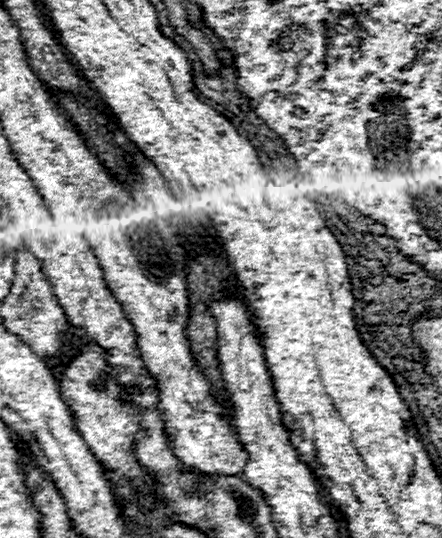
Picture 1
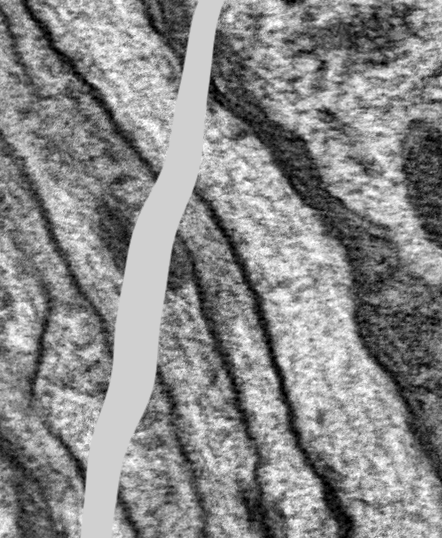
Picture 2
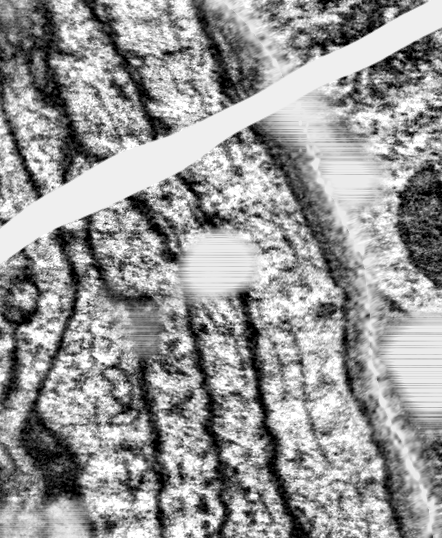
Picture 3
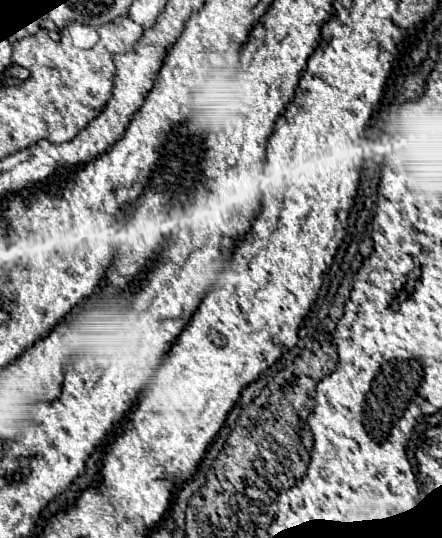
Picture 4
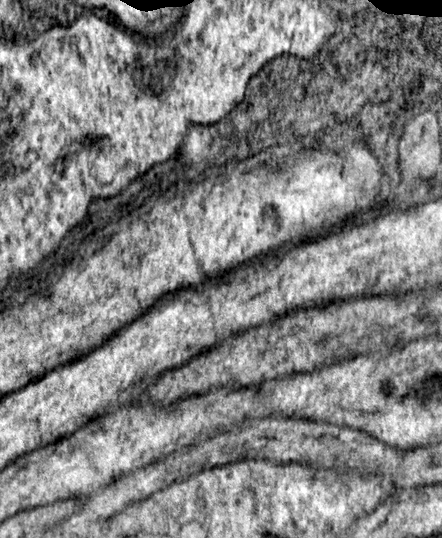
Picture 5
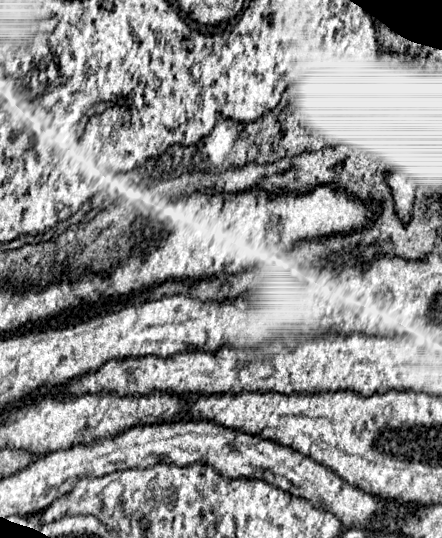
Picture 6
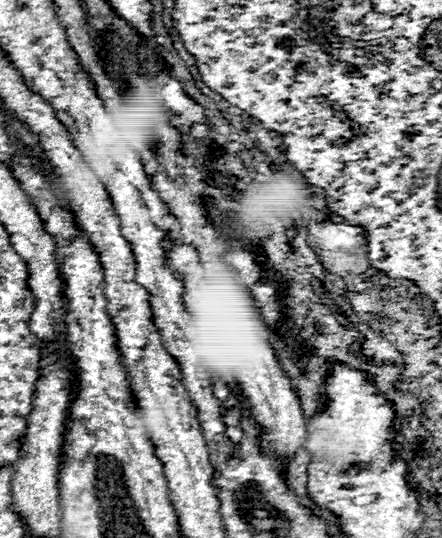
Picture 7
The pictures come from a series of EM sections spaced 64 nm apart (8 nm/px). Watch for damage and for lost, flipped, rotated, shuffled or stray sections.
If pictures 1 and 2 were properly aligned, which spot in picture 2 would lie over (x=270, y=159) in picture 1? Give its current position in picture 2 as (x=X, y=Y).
(x=291, y=159)

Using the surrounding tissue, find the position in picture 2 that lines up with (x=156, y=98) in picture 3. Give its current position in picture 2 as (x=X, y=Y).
(x=119, y=112)

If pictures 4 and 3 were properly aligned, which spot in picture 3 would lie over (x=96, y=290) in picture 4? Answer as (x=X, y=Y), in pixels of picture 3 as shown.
(x=165, y=407)

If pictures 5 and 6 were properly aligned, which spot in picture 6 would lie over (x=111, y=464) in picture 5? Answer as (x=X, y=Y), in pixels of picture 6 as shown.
(x=73, y=435)

